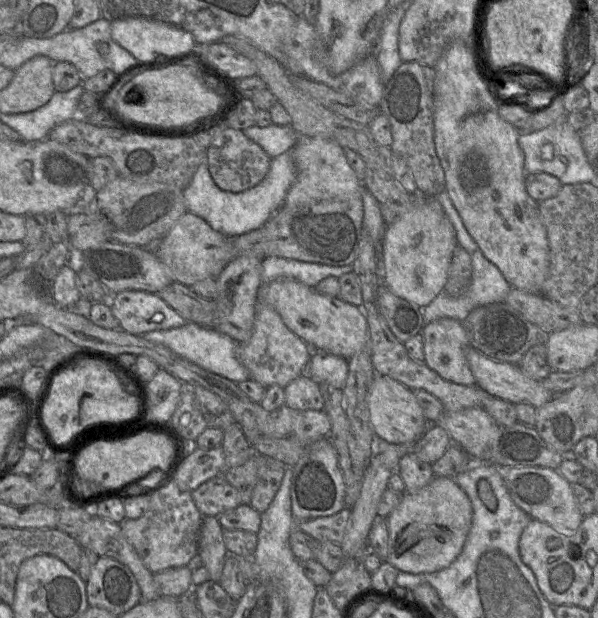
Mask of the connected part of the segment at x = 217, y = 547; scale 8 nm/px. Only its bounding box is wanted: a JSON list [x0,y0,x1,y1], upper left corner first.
[198,517,228,582]

